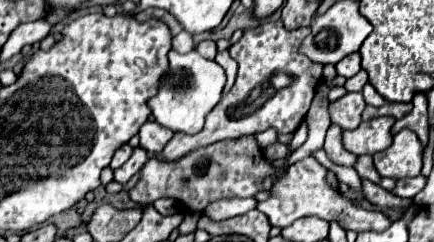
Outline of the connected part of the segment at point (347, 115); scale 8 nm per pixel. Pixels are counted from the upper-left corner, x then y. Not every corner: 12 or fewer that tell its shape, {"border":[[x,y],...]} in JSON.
{"border":[[362,93],[332,101],[332,123],[354,129],[362,123]]}

